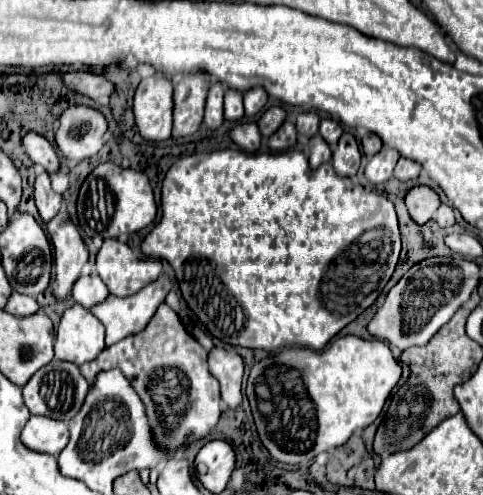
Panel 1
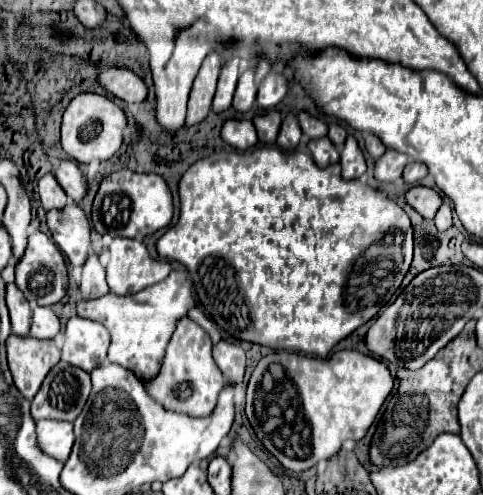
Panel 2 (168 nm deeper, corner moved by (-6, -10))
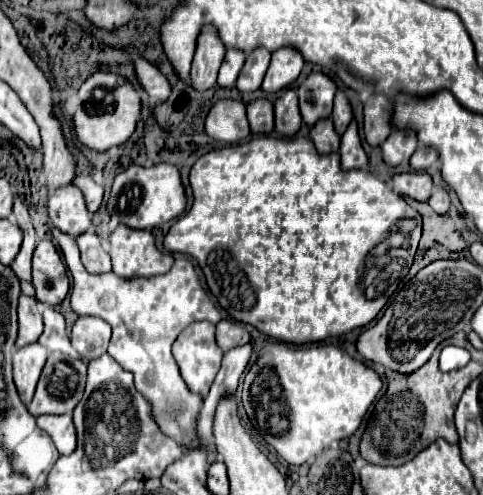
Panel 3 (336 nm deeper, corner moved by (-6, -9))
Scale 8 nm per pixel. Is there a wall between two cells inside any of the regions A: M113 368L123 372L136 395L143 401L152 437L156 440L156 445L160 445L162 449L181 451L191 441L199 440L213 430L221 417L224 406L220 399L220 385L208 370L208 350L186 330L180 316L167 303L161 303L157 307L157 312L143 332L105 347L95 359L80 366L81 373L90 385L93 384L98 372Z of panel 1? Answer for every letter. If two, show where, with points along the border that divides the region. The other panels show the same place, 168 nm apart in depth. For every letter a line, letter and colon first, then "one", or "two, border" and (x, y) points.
A: one

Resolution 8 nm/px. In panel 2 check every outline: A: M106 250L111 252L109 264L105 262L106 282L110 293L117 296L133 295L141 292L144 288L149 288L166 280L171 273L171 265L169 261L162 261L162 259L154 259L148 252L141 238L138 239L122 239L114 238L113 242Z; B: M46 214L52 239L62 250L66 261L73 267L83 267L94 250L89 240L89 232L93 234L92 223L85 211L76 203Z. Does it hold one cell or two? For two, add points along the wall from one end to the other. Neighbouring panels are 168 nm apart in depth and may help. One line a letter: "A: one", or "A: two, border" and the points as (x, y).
A: one
B: one

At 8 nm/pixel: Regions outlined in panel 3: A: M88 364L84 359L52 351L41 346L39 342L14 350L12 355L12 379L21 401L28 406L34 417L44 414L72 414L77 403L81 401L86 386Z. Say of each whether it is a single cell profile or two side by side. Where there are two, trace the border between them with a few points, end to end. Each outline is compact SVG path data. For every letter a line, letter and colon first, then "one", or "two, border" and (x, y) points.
A: two, border (50, 352), (41, 367), (32, 399), (27, 405)

